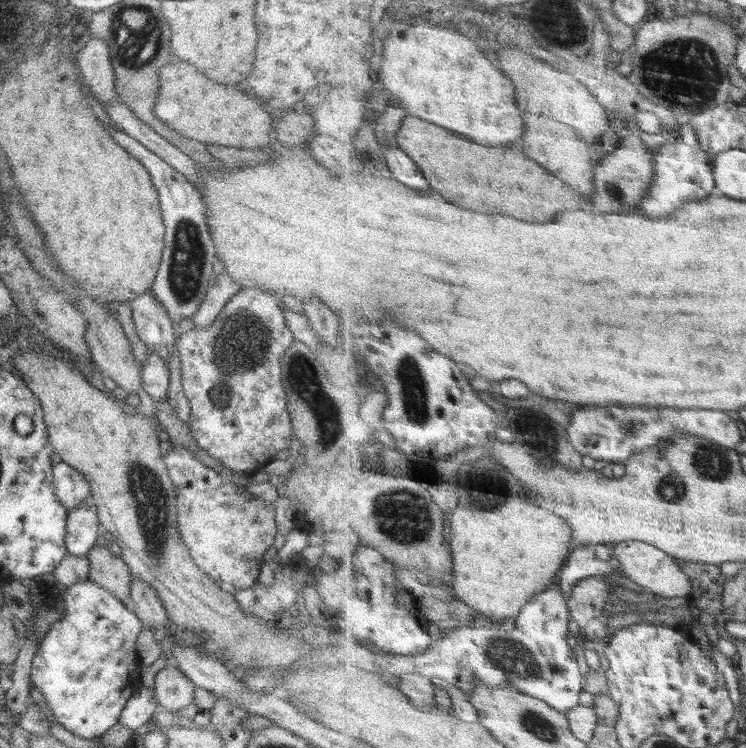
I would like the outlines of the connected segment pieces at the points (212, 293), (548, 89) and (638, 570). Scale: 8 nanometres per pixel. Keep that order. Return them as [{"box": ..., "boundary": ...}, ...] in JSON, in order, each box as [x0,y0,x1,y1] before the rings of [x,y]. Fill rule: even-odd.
[{"box":[191,272,240,330],"boundary":[[[226,272],[214,275],[214,280],[206,292],[206,298],[202,300],[196,315],[191,318],[193,326],[198,330],[208,328],[222,313],[225,304],[240,289],[240,284],[230,280],[230,276]]]},{"box":[498,45,612,144],"boundary":[[[513,45],[501,46],[498,54],[500,68],[516,83],[516,96],[524,112],[550,116],[560,122],[573,126],[584,136],[589,144],[600,144],[600,138],[612,128],[608,109],[600,104],[586,84],[580,82],[569,72],[556,70],[554,66],[540,60],[532,52]],[[542,102],[542,106],[540,106]]]},{"box":[613,541,696,599],"boundary":[[[627,541],[616,544],[613,556],[626,568],[627,577],[633,583],[647,587],[661,598],[685,597],[690,599],[696,591],[691,577],[681,568],[680,560],[671,556],[668,552],[661,550],[658,546],[643,541]]]}]

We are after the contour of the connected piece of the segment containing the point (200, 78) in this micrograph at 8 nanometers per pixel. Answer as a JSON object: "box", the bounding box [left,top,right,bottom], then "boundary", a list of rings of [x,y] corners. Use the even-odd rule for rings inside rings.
{"box":[153,64,272,148],"boundary":[[[168,64],[160,68],[160,90],[153,109],[156,116],[172,129],[204,144],[262,148],[272,136],[272,116],[244,92],[230,84],[208,80],[192,64]]]}

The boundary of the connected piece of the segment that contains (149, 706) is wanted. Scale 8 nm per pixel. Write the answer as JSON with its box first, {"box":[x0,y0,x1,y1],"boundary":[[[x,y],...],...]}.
{"box":[118,686,158,732],"boundary":[[[142,686],[127,700],[118,722],[137,732],[152,718],[158,705],[154,689]]]}

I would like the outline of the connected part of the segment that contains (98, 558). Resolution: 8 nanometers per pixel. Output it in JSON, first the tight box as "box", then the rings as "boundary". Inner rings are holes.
{"box":[86,544,133,609],"boundary":[[[96,544],[86,558],[90,566],[89,581],[110,592],[129,609],[133,609],[131,598],[133,575],[121,558],[115,556],[106,544]]]}

